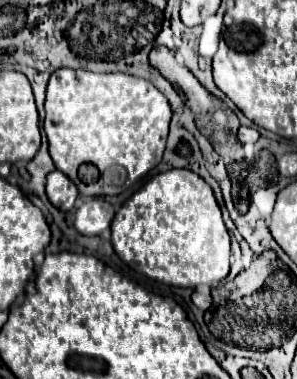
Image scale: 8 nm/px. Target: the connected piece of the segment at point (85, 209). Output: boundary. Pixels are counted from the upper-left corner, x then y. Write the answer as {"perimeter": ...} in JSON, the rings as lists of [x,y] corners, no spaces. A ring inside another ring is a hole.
{"perimeter":[[[90,199],[76,209],[74,227],[82,235],[100,235],[104,229],[110,227],[112,217],[114,217],[114,209],[108,201],[100,199],[98,203],[98,199]]]}

